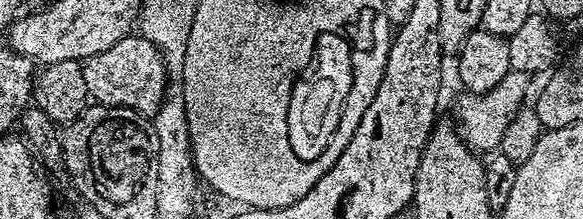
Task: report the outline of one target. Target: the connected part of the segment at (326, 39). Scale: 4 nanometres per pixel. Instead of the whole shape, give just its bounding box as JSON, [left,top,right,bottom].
[287,32,353,160]

